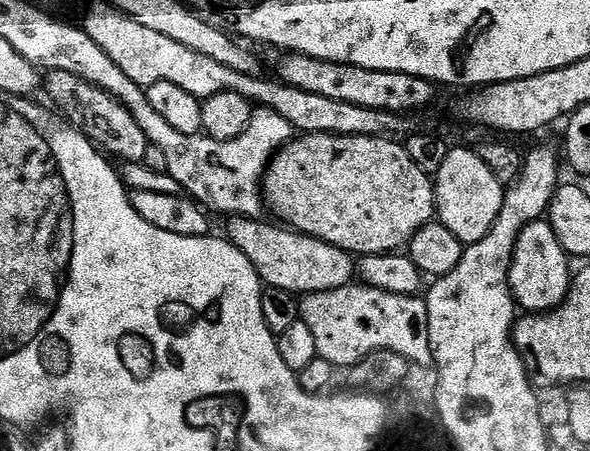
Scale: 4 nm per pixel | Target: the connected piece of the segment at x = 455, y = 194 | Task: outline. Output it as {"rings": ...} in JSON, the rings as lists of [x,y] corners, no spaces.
{"rings":[[[452,148],[448,152],[448,160],[440,167],[440,172],[433,179],[434,204],[437,221],[452,232],[464,244],[479,242],[488,236],[496,216],[500,216],[500,208],[506,199],[506,190],[496,180],[492,168],[480,160],[477,149],[458,150]]]}

